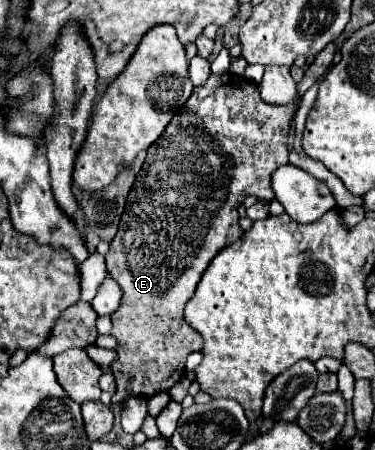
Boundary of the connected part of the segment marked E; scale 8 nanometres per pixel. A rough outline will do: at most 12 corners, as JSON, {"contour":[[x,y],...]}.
{"contour":[[211,75],[105,255],[117,393],[169,391],[211,259],[275,197],[293,103]]}

